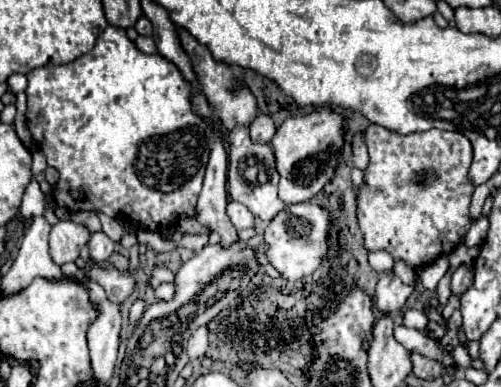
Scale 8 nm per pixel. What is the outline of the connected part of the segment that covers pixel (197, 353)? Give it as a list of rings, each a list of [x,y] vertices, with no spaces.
[[[199,326],[193,330],[189,338],[189,358],[199,360],[205,356],[205,350],[207,350],[207,328]]]

